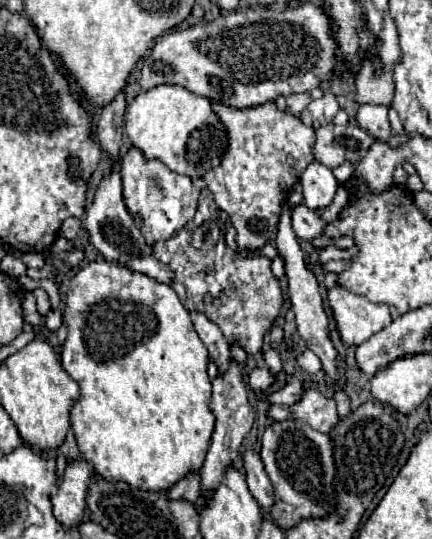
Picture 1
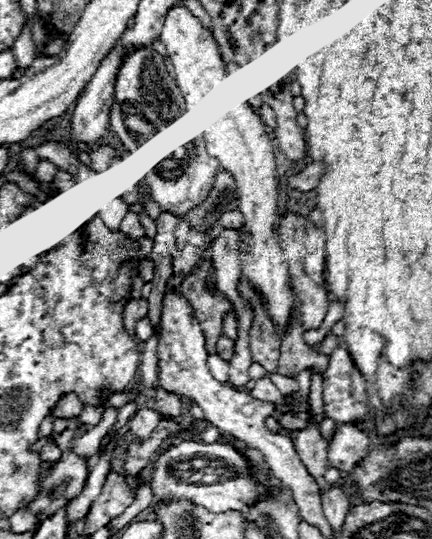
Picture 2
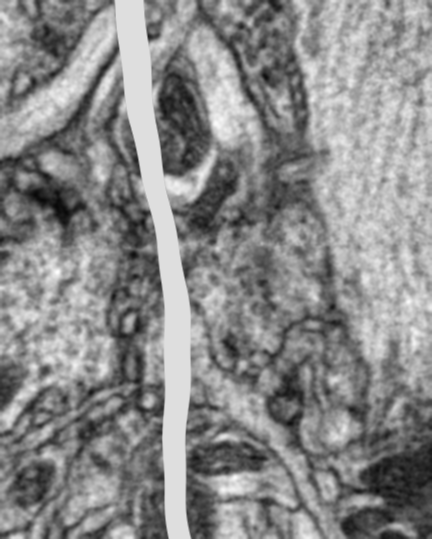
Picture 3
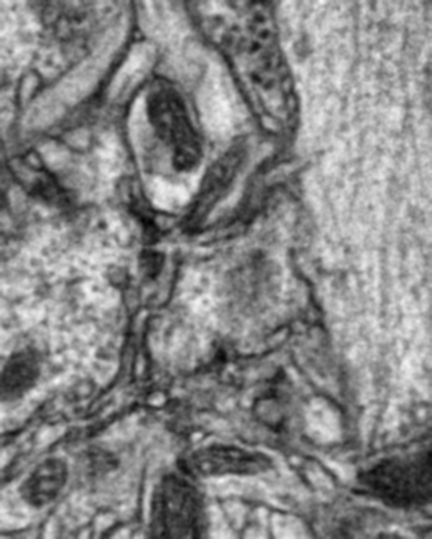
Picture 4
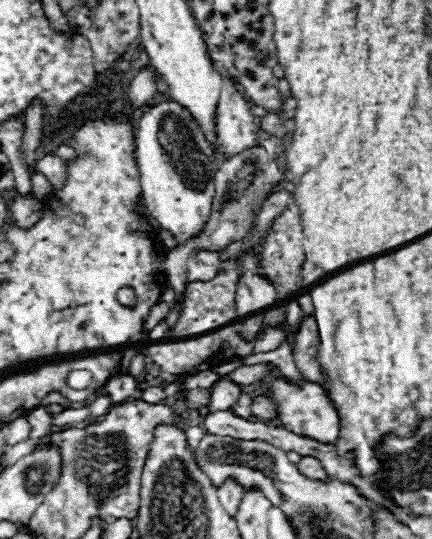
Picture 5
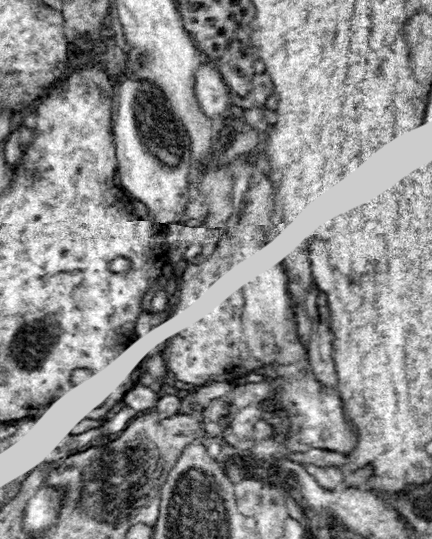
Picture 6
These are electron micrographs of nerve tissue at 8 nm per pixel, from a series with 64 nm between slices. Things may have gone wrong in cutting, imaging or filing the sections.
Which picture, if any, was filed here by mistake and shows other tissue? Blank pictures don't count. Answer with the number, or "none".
1

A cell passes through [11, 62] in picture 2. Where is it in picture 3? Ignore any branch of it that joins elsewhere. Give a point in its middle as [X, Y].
[0, 94]

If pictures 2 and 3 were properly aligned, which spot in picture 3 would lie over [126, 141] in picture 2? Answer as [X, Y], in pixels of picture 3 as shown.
[124, 153]

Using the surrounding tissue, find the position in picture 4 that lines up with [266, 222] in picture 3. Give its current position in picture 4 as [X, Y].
[262, 223]

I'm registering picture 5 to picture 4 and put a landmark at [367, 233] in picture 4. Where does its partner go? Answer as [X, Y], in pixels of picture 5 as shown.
[368, 235]

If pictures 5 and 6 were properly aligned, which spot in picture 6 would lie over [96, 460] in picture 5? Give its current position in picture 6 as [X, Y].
[116, 475]

